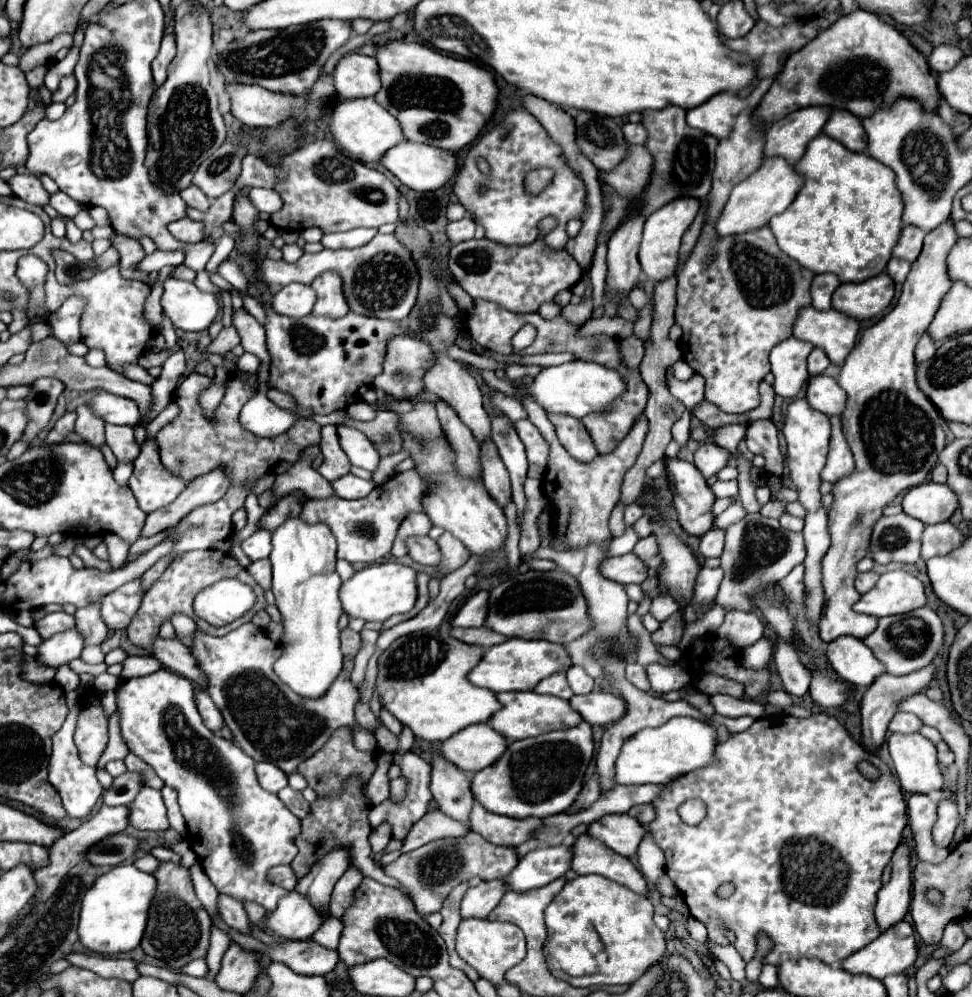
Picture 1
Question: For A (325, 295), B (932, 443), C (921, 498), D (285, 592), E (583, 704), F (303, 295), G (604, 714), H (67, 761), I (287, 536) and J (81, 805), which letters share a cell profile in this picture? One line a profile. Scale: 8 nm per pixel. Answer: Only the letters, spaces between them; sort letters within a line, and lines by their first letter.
A
B
C
D I
E G
F
H J

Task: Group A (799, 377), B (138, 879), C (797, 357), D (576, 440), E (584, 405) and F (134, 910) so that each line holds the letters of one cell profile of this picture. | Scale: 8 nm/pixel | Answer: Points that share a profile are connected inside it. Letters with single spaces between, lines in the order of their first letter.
A C
B F
D
E

